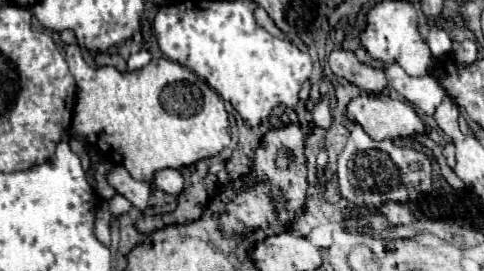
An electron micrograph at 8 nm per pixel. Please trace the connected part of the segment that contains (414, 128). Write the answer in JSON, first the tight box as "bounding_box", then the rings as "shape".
{"bounding_box":[348,94,424,140],"shape":[[[360,94],[348,104],[348,118],[358,122],[374,140],[406,138],[424,134],[424,120],[418,112],[386,94]]]}

